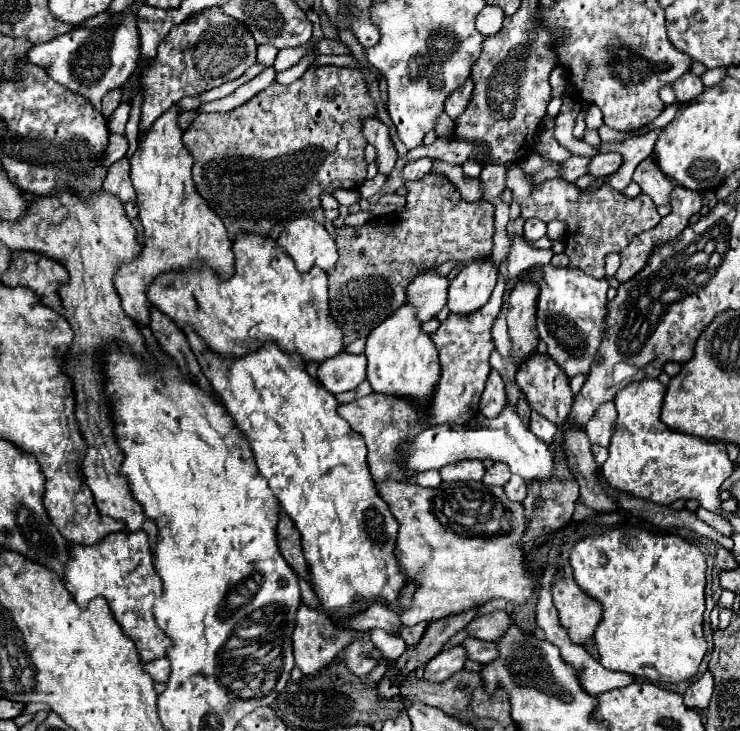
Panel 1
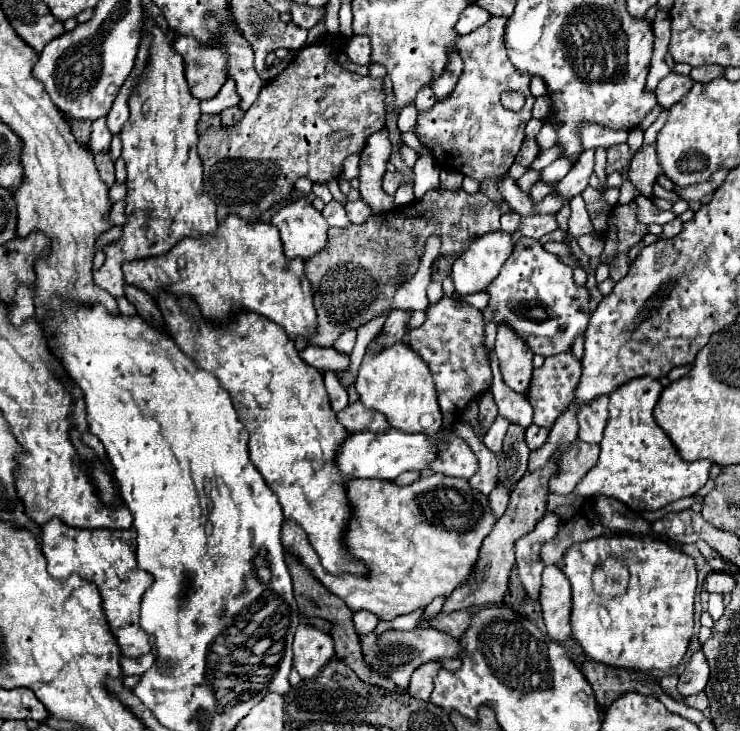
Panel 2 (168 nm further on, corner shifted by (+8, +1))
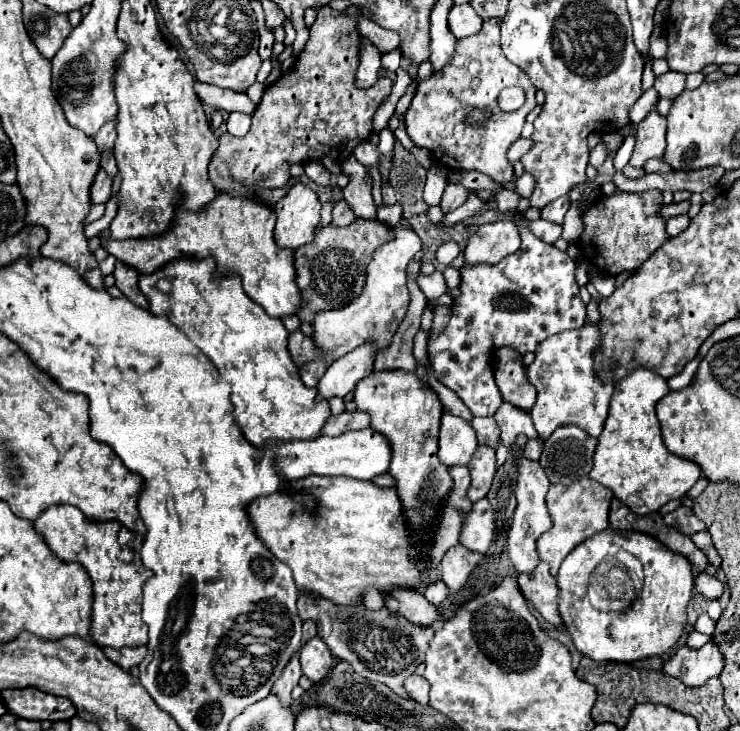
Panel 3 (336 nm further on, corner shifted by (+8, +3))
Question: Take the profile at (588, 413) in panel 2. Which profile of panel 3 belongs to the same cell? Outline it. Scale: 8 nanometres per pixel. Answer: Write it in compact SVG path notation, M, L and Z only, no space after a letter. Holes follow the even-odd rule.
M586 324L582 328L566 330L544 340L544 344L540 344L536 350L536 360L528 366L528 378L538 392L530 416L540 438L546 440L556 428L564 424L574 424L594 438L600 436L614 384L600 382L594 376L594 348L598 338L598 328L594 324Z

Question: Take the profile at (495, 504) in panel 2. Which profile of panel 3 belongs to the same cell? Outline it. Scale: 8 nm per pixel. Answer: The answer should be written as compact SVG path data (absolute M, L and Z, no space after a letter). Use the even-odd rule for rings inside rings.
M486 498L474 504L474 510L468 514L468 520L462 528L462 544L472 552L488 552L496 536L496 510Z

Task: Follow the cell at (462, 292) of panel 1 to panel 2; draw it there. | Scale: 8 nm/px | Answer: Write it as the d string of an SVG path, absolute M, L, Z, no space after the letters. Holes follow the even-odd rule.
M502 230L474 238L472 244L454 260L450 276L456 292L462 296L482 292L484 286L500 274L500 268L512 250L512 236Z

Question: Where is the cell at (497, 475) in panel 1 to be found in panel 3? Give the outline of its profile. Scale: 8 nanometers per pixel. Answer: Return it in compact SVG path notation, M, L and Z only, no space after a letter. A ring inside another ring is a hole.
M478 446L476 456L472 458L472 464L468 464L468 468L470 468L470 478L472 478L468 498L476 502L488 494L492 478L496 474L494 450L490 446Z

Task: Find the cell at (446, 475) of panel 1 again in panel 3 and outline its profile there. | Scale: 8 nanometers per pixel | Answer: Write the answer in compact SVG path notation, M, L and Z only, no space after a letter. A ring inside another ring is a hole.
M452 414L442 416L440 426L440 450L438 458L444 466L468 466L478 448L474 428L470 422Z

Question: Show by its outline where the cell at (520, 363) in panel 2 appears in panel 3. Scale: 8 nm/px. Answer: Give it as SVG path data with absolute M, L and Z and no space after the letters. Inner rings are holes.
M498 348L494 358L494 376L502 392L502 398L518 408L530 410L536 400L536 388L532 388L522 354L514 348Z

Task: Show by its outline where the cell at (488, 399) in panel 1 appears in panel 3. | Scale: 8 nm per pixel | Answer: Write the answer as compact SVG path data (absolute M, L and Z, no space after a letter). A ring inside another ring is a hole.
M486 416L486 418L472 418L472 428L476 430L478 436L478 444L488 444L492 448L496 448L496 442L500 438L500 430L498 424L494 420L494 416Z

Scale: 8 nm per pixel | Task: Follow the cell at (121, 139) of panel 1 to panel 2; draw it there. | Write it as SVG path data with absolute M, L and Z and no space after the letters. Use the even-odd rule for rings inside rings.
M108 152L96 154L94 160L96 160L96 168L98 168L98 172L100 172L102 182L108 184L108 188L110 188L110 186L114 184L114 164L112 164L112 160L110 160L110 154L108 154Z

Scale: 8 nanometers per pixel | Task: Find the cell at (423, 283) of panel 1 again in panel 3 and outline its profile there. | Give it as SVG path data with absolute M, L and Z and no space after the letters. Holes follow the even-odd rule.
M366 342L336 360L318 382L318 400L340 396L344 398L354 384L374 370L374 344Z

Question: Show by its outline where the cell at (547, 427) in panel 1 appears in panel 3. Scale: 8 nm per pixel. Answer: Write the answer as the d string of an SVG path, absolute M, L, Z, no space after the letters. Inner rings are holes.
M534 438L534 440L528 440L526 446L524 446L524 456L530 458L530 460L538 460L540 454L542 454L542 438Z

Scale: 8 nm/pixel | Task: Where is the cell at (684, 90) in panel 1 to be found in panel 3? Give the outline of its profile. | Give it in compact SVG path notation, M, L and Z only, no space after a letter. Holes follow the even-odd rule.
M666 72L662 76L656 78L656 84L654 84L656 92L660 94L660 98L668 98L668 100L674 100L676 96L680 96L680 92L686 88L686 74L684 72Z

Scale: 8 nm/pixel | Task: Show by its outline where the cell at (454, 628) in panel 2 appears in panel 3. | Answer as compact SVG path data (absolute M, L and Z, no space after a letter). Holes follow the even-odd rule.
M396 588L392 596L384 596L384 602L392 614L400 614L408 618L412 624L434 626L440 620L440 610L434 604L430 604L418 590Z

